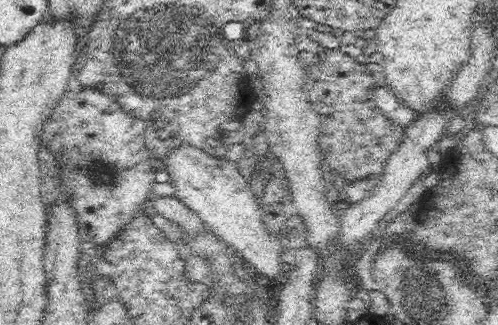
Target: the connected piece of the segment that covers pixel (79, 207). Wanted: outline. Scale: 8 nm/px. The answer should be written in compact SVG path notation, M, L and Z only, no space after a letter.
M88 87L79 92L66 91L43 126L42 148L54 157L55 172L69 196L68 204L74 213L80 242L92 242L96 251L104 250L147 203L146 196L154 184L157 171L150 162L150 151L146 149L146 129L146 118L126 110L117 98Z

